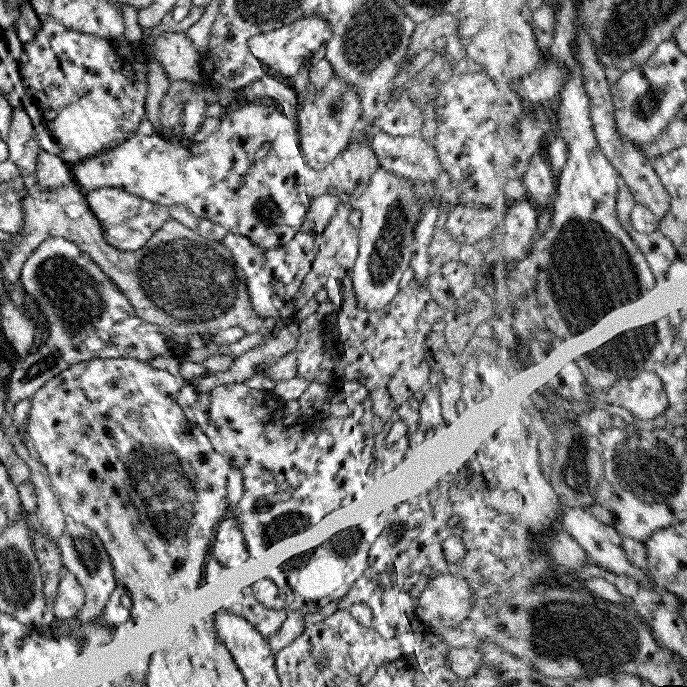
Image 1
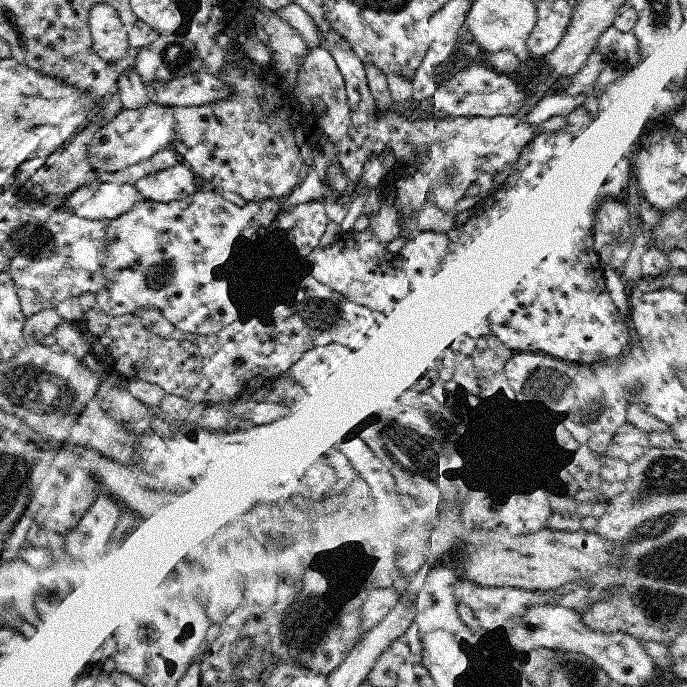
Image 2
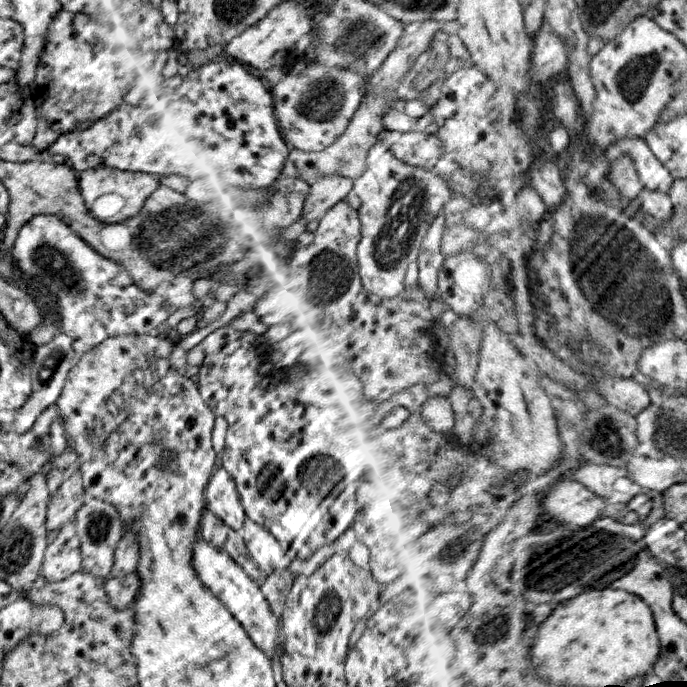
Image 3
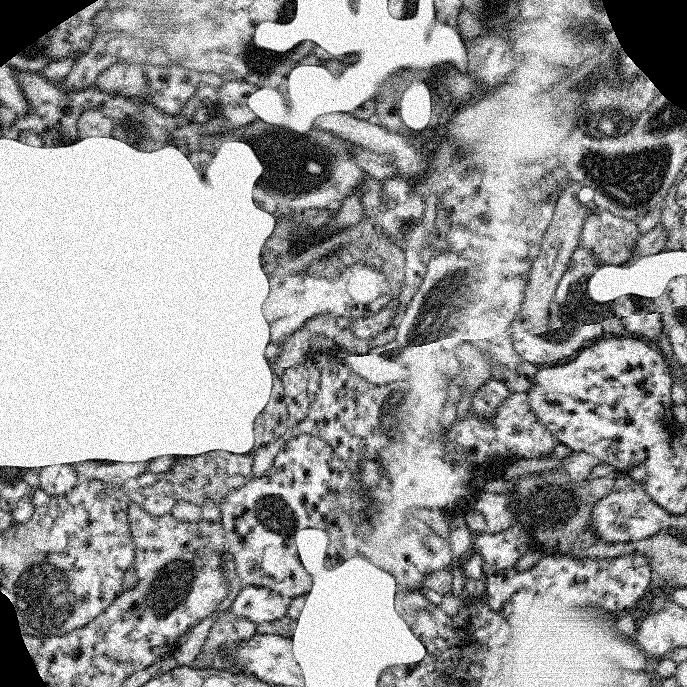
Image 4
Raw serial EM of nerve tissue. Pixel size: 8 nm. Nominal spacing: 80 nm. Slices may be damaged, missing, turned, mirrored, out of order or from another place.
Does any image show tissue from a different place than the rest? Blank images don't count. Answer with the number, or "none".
none

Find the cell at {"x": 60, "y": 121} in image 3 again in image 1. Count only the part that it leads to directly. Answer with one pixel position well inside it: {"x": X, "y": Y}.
{"x": 83, "y": 92}

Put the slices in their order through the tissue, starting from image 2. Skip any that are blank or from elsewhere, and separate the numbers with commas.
2, 4, 3, 1

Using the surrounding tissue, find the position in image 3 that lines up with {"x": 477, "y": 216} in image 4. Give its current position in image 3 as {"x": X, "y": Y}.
{"x": 460, "y": 137}

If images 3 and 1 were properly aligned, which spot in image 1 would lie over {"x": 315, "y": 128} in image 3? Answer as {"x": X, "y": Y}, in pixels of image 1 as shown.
{"x": 325, "y": 136}

